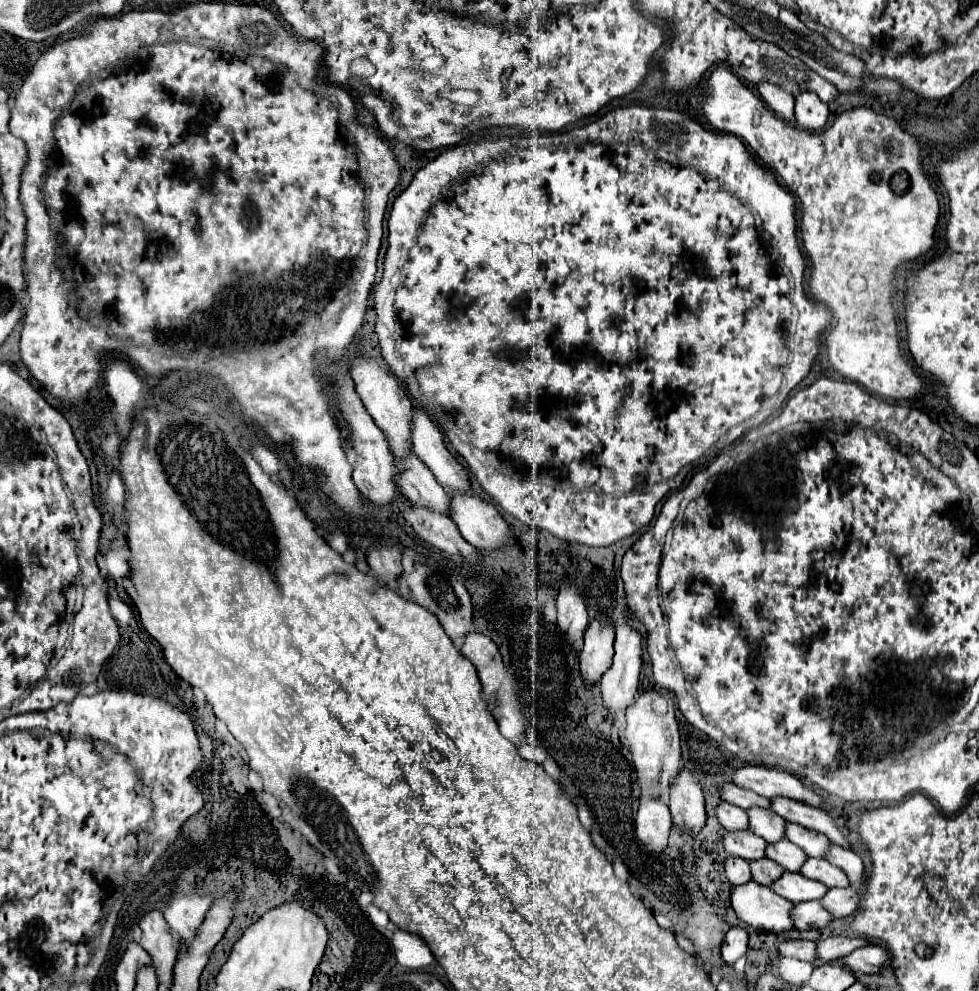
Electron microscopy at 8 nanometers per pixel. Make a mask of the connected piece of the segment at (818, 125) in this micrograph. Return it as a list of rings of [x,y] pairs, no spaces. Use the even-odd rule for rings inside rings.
[[[803,92],[795,98],[795,116],[805,130],[821,130],[829,118],[829,108],[813,92]]]

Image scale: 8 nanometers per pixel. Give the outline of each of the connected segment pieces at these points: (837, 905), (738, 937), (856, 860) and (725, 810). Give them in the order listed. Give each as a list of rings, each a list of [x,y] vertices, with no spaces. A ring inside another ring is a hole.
[[[847,886],[847,888],[829,888],[827,894],[821,898],[821,904],[835,916],[835,918],[845,918],[859,908],[859,894]]]
[[[735,926],[727,932],[725,940],[723,940],[723,960],[727,964],[733,964],[737,958],[741,958],[747,952],[747,942],[749,942],[749,934],[747,930]]]
[[[831,844],[831,848],[827,850],[825,858],[827,858],[833,866],[841,868],[841,870],[847,874],[847,878],[849,878],[849,882],[851,882],[853,888],[859,888],[861,882],[865,880],[863,862],[861,862],[861,858],[859,858],[853,850],[843,848],[843,846],[837,846],[837,844]]]
[[[721,802],[715,808],[715,814],[725,830],[747,830],[747,812],[743,808]]]

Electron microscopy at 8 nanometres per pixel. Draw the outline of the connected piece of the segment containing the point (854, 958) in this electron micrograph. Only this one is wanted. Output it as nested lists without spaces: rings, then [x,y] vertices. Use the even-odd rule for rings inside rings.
[[[863,946],[853,950],[851,954],[837,960],[839,964],[847,966],[851,972],[863,972],[863,974],[875,974],[883,964],[889,962],[889,954],[881,946]]]

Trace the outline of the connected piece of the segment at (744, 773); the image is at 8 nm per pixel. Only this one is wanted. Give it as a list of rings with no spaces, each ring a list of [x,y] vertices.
[[[757,764],[741,766],[739,770],[733,772],[731,778],[737,786],[753,790],[765,798],[787,796],[787,798],[811,804],[815,808],[823,808],[821,796],[817,796],[809,786],[805,786],[793,774],[775,766],[757,766]]]

